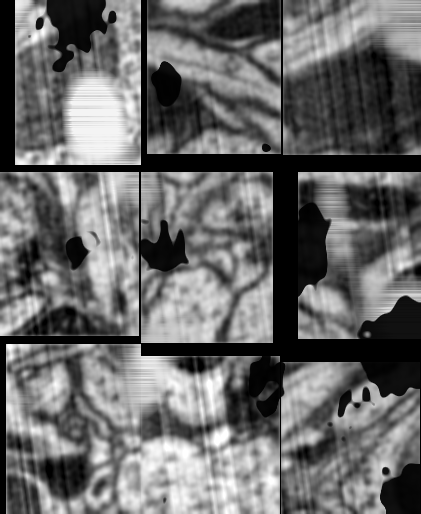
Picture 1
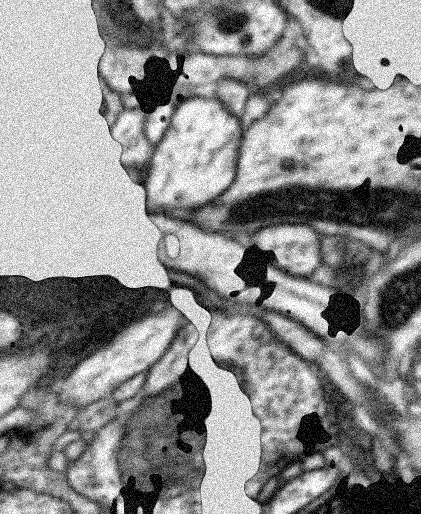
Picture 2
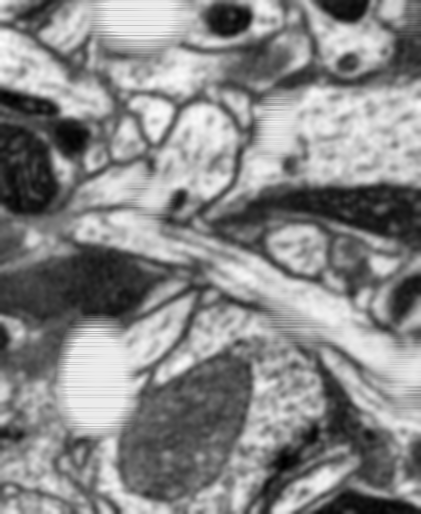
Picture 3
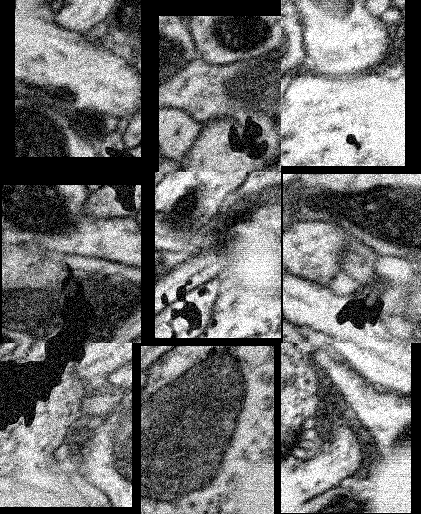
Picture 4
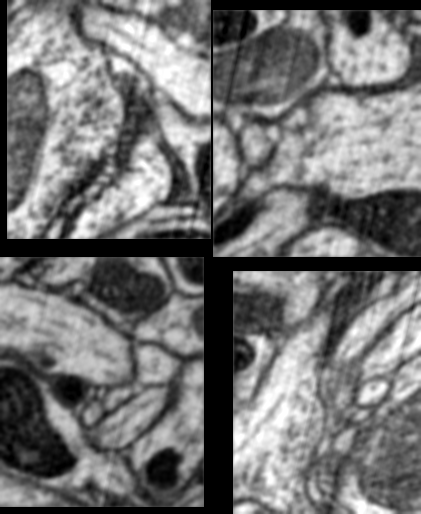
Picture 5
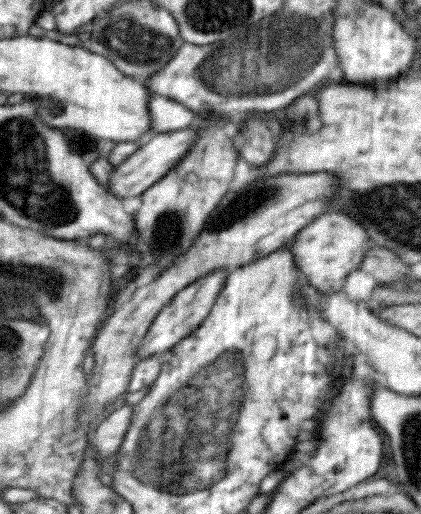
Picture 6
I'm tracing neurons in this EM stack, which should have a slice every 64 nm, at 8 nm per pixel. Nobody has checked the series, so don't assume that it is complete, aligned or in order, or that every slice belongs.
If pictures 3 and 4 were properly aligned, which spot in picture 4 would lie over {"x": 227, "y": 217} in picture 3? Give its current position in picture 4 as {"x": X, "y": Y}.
{"x": 241, "y": 211}

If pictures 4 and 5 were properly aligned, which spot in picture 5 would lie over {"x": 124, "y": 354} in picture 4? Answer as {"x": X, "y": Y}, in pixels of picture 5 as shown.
{"x": 366, "y": 375}

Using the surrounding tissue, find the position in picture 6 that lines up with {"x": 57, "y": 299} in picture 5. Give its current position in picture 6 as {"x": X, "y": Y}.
{"x": 64, "y": 50}

